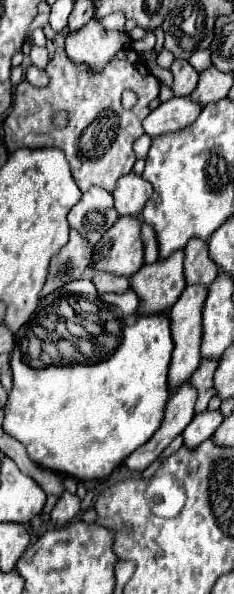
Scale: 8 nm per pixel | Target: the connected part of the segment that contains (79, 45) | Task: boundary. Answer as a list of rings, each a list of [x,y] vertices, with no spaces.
[[[92,18],[80,30],[66,36],[66,54],[74,64],[86,64],[92,70],[104,70],[104,66],[130,44],[130,38],[118,30],[106,30]]]

